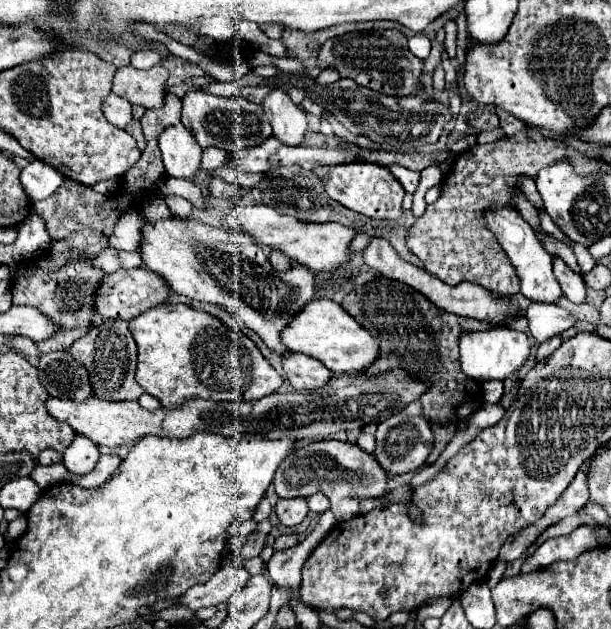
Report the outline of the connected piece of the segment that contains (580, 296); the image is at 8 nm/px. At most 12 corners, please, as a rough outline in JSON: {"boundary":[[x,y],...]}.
{"boundary":[[554,259],[554,275],[572,303],[586,301],[584,279]]}

